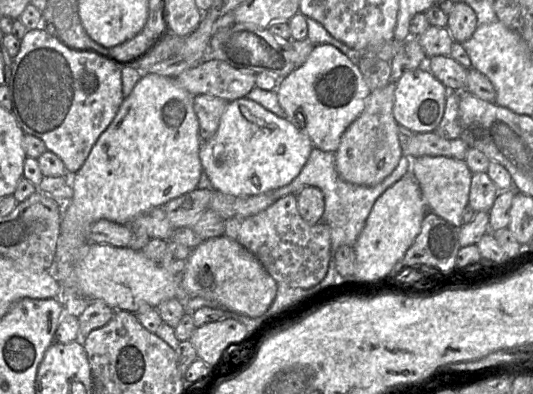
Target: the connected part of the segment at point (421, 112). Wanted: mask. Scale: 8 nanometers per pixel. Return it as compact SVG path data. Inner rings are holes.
M426 66L408 70L396 82L393 117L414 134L434 132L443 119L448 92Z

